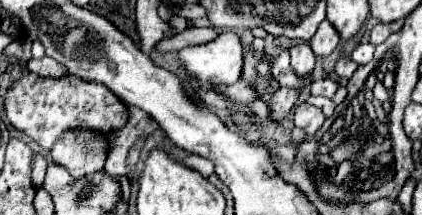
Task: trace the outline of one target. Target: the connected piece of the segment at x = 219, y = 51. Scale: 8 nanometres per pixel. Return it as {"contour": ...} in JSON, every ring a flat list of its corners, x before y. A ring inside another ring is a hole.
{"contour":[[221,33,215,41,179,51,179,63,197,77,205,91,229,87,239,81,243,67,243,45,235,33]]}

